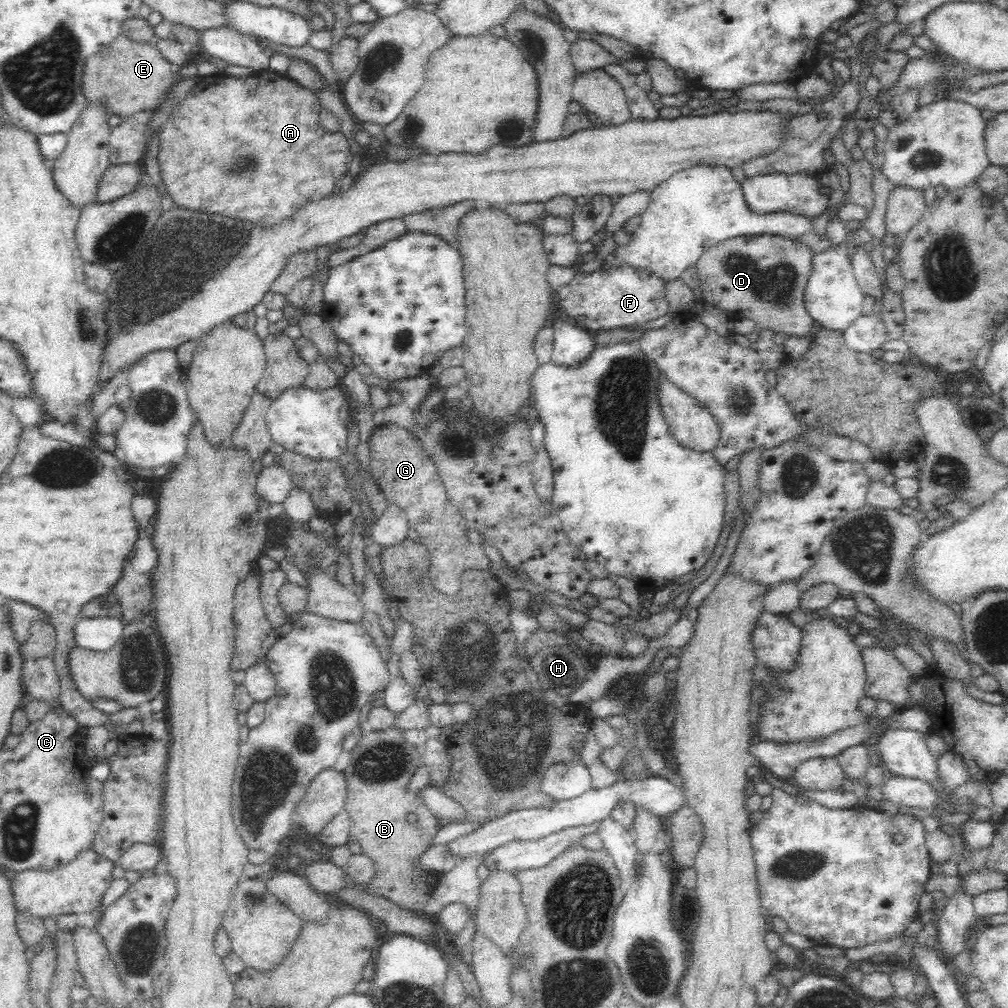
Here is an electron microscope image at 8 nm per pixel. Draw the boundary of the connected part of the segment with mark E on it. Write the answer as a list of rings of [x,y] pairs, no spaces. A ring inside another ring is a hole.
[[[122,34],[102,52],[85,60],[81,91],[89,104],[104,102],[109,115],[131,117],[140,110],[156,110],[167,98],[168,91],[179,79],[179,74],[153,43],[140,44]]]

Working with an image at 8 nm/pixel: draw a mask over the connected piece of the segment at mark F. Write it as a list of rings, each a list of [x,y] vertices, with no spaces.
[[[630,264],[600,268],[594,272],[577,272],[568,284],[560,286],[554,295],[560,298],[560,311],[568,319],[576,321],[584,329],[606,330],[647,324],[668,314],[670,303],[666,298],[665,280],[646,268],[635,268]]]

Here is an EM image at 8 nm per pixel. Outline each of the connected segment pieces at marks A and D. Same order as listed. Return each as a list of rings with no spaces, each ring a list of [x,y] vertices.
[[[270,68],[257,71],[246,78],[236,78],[227,74],[199,78],[196,86],[190,89],[188,96],[172,110],[172,114],[168,116],[166,124],[159,132],[160,142],[157,162],[161,176],[160,182],[166,186],[164,192],[170,196],[172,202],[178,208],[186,208],[186,210],[192,210],[192,212],[204,212],[204,214],[222,214],[226,218],[250,222],[250,224],[256,224],[260,228],[272,228],[272,226],[288,221],[290,216],[300,212],[300,208],[304,208],[308,202],[316,203],[325,200],[327,196],[334,195],[336,182],[348,174],[350,163],[353,160],[348,138],[340,131],[331,132],[324,129],[318,121],[320,107],[322,106],[314,91]]]
[[[760,234],[755,236],[736,236],[735,238],[728,238],[726,241],[720,242],[708,248],[707,252],[702,254],[700,260],[696,265],[697,274],[700,279],[700,286],[702,287],[703,300],[706,303],[713,304],[716,308],[730,312],[739,312],[739,318],[750,318],[756,323],[757,329],[767,329],[775,333],[785,334],[788,338],[796,337],[797,339],[804,339],[805,337],[813,336],[814,320],[807,313],[804,302],[804,287],[807,283],[808,276],[810,276],[810,268],[812,268],[812,250],[808,245],[800,242],[797,238],[786,238],[778,235]]]

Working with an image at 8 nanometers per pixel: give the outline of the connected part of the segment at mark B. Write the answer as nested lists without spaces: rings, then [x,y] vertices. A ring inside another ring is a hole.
[[[395,727],[378,731],[367,730],[351,753],[344,771],[348,785],[345,810],[351,819],[349,836],[360,843],[362,852],[372,859],[375,868],[364,889],[384,896],[405,909],[423,913],[436,880],[444,876],[443,872],[424,872],[412,868],[413,862],[427,850],[427,845],[438,832],[438,820],[422,801],[422,793],[406,791],[406,785],[416,768],[423,763],[424,755],[406,742],[403,734]],[[410,814],[416,814],[418,822],[410,823]],[[421,874],[428,874],[433,881],[428,886],[415,887],[410,884],[410,877]]]

